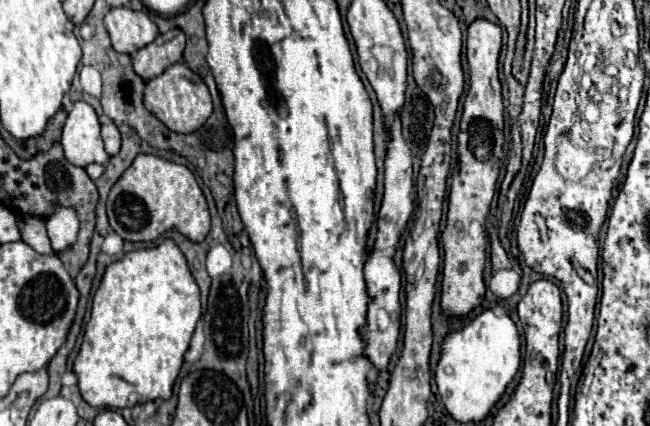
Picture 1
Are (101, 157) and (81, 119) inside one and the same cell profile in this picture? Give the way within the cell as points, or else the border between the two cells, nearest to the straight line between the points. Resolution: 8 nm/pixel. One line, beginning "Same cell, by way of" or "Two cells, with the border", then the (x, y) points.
Same cell, by way of (91, 138)

